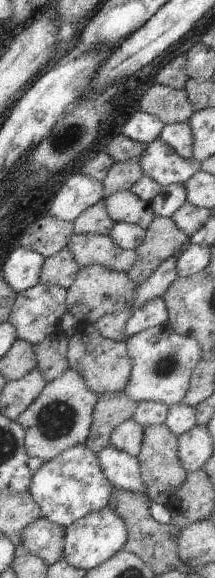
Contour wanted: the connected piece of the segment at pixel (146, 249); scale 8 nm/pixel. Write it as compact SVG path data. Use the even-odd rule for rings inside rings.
M156 217L147 228L146 238L136 248L138 262L127 272L129 278L139 286L165 260L184 251L188 243L189 237L177 228L172 219Z

